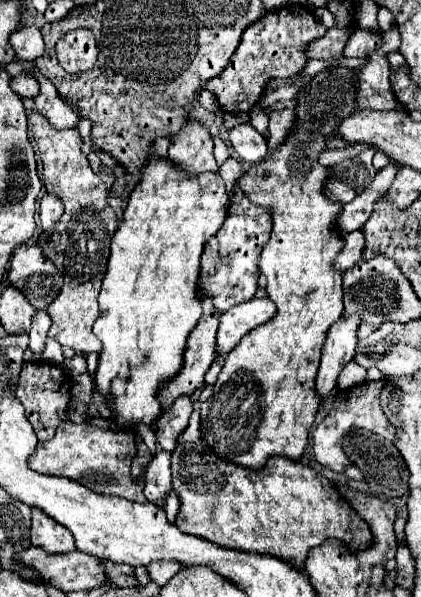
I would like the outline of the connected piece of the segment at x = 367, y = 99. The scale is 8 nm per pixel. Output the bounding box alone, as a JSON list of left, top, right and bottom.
[356,29,400,111]

